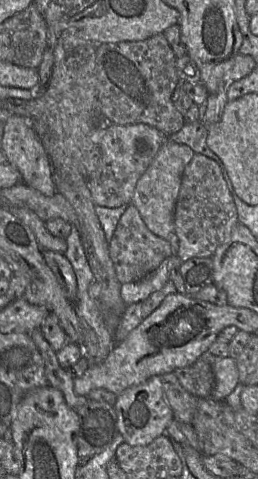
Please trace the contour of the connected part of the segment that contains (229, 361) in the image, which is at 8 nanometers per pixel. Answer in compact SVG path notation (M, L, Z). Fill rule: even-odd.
M209 351L203 353L199 359L207 361L214 373L215 382L211 397L216 400L225 400L239 383L236 360L230 356L215 356Z

